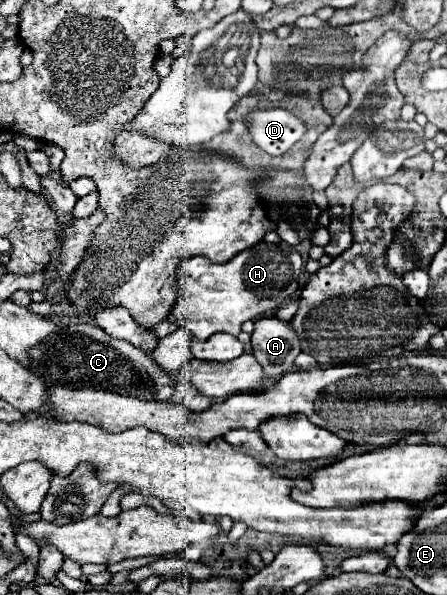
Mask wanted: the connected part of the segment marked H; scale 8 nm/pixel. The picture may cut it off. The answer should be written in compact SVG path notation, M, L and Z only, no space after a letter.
M264 241L238 253L226 263L212 263L206 257L184 259L178 273L178 287L182 293L174 305L178 325L186 327L188 333L196 335L200 341L220 331L238 335L244 321L272 315L284 301L296 295L300 271L302 259L292 247L278 243L274 251L274 247Z

